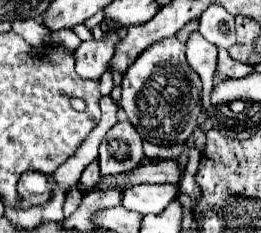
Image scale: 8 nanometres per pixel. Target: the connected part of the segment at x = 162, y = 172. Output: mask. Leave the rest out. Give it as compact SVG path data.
M147 161L141 167L129 171L129 173L121 173L121 175L103 175L97 181L97 187L91 189L109 189L109 187L121 187L121 189L129 189L133 185L141 185L141 183L179 183L181 179L181 171L177 161Z

